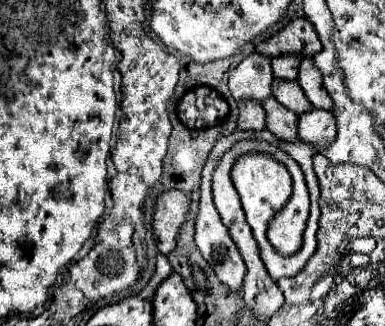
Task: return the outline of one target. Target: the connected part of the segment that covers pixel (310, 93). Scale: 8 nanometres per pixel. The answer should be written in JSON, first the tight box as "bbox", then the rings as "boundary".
{"bbox":[297,59,333,109],"boundary":[[[303,59],[299,65],[299,75],[297,75],[299,85],[303,87],[307,99],[311,101],[313,107],[319,109],[331,109],[333,101],[327,95],[323,81],[321,81],[321,71],[313,65],[313,59]]]}

